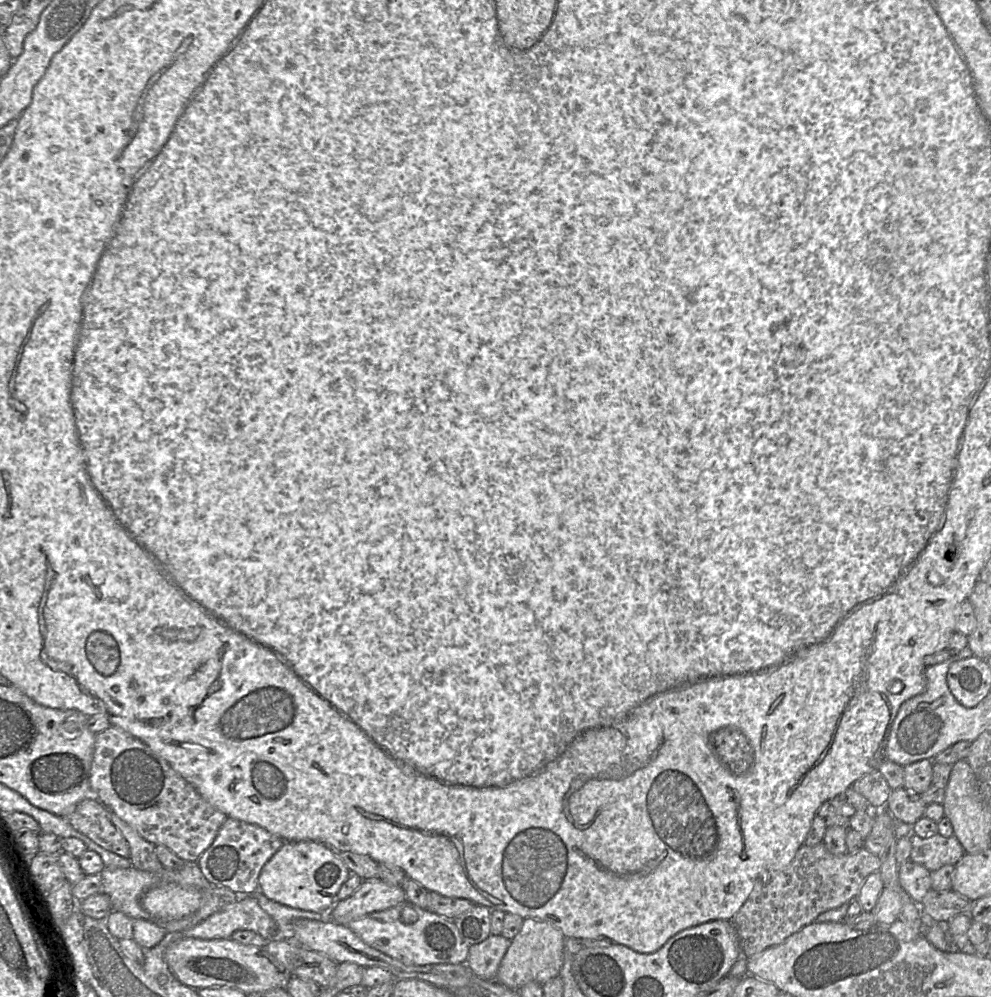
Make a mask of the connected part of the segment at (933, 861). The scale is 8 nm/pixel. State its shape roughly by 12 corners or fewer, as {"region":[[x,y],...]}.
{"region":[[911,835],[910,861],[935,871],[965,854],[956,836]]}

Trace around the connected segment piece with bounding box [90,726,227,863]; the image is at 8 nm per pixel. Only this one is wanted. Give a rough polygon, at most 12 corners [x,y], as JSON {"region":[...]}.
{"region":[[117,726],[96,734],[94,797],[197,863],[227,819]]}

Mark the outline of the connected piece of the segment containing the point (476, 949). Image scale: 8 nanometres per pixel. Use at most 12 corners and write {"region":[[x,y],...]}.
{"region":[[490,934],[469,947],[466,964],[493,981],[510,944]]}

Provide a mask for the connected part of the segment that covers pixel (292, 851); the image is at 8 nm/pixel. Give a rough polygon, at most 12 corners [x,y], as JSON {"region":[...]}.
{"region":[[284,842],[258,889],[285,906],[330,910],[350,871],[329,847]]}

